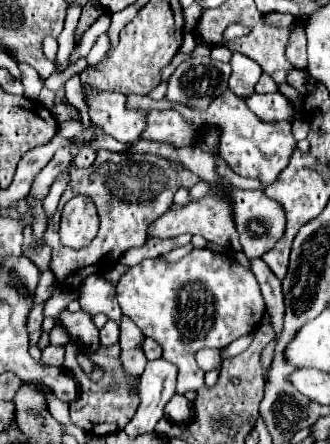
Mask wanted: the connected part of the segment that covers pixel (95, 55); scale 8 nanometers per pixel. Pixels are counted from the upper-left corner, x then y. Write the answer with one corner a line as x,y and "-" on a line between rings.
105,32
105,34
101,34
101,36
97,38
95,46
91,48
91,52
89,52
89,56
87,56
89,66
95,66
95,64
109,52
109,48
111,48
111,40
109,40
109,34

